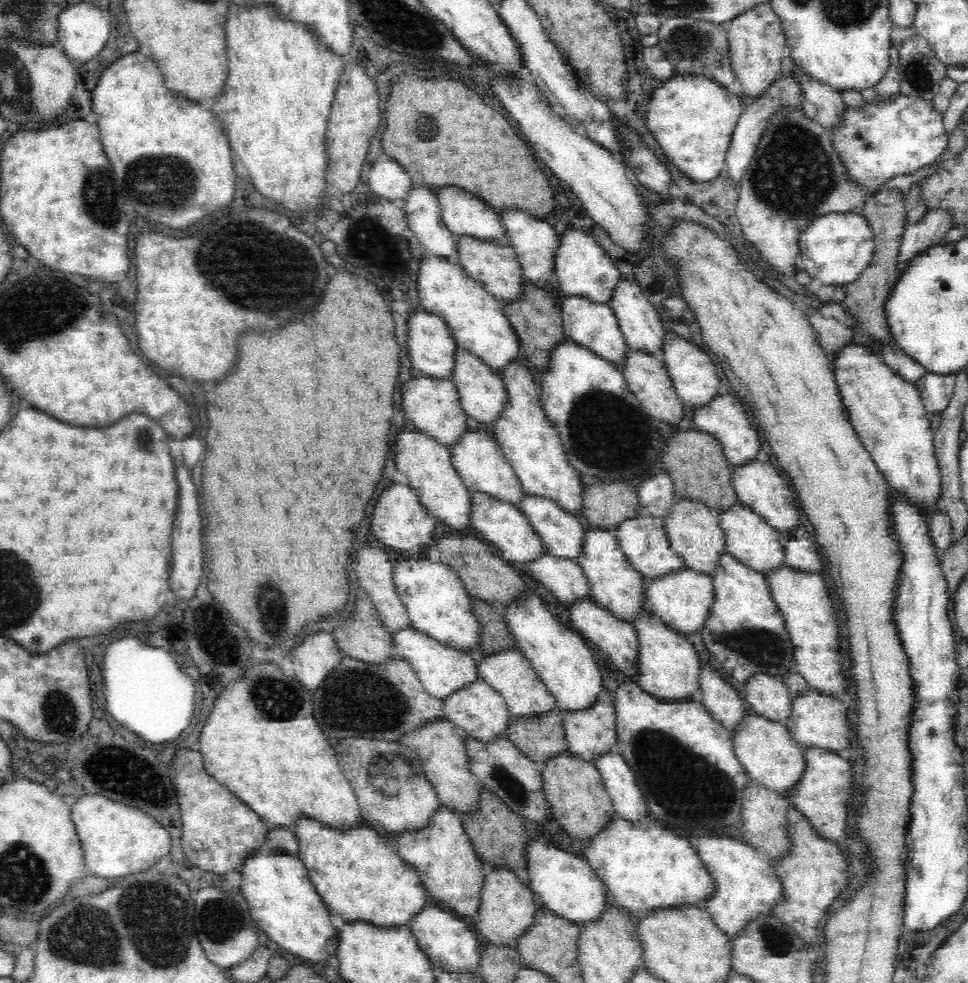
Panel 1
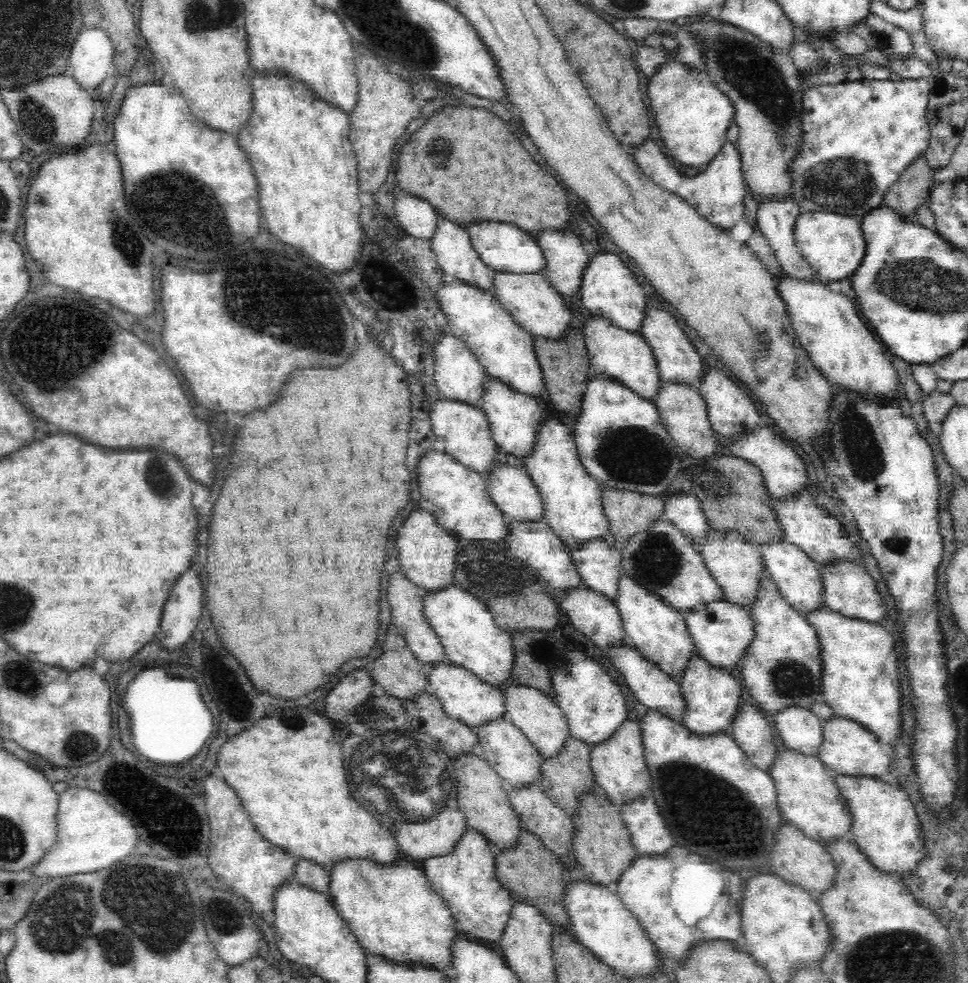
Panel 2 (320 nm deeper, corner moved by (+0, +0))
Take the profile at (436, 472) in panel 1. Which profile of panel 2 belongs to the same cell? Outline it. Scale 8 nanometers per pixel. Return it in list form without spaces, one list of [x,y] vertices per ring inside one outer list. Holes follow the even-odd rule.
[[[424,452],[416,466],[418,490],[422,502],[436,517],[437,523],[446,530],[455,532],[462,541],[494,543],[504,540],[507,523],[504,514],[494,506],[484,476],[465,465],[459,464],[444,452]]]

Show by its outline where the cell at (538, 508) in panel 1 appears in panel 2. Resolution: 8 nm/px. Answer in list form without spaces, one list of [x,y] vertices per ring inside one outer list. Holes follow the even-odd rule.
[[[596,537],[583,541],[577,547],[570,547],[567,549],[567,552],[584,586],[614,600],[617,589],[617,578],[623,573],[620,551],[608,545],[604,541],[604,538]]]

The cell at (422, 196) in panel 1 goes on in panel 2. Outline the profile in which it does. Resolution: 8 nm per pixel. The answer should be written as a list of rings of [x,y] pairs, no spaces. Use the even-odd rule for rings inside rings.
[[[438,218],[429,242],[443,273],[476,288],[492,291],[492,270],[472,248],[465,228],[452,220]]]

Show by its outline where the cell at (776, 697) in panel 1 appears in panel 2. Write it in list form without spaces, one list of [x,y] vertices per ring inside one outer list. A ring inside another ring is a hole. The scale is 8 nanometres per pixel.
[[[786,705],[773,715],[774,728],[778,730],[786,747],[817,756],[821,741],[821,720],[807,708],[798,705]]]

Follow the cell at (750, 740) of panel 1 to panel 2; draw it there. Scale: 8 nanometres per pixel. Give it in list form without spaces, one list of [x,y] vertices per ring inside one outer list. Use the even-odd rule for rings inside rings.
[[[784,746],[777,747],[767,773],[774,783],[777,807],[784,821],[794,824],[819,843],[838,837],[849,838],[851,818],[845,800],[838,792],[832,773],[818,756],[808,756]]]

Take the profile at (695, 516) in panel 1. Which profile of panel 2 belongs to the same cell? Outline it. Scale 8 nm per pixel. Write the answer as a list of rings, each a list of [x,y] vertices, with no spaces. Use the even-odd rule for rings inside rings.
[[[712,527],[704,533],[702,540],[692,541],[692,545],[696,547],[706,571],[721,588],[723,598],[750,608],[751,602],[755,599],[758,580],[763,575],[758,545],[752,545],[736,530],[721,531]]]

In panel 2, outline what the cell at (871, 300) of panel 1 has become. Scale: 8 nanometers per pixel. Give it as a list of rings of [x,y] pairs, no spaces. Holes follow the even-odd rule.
[[[923,156],[922,158],[915,159],[905,168],[898,180],[888,187],[888,190],[884,193],[881,206],[889,208],[903,220],[916,222],[916,208],[926,205],[933,181],[933,174],[934,172],[927,167]]]

